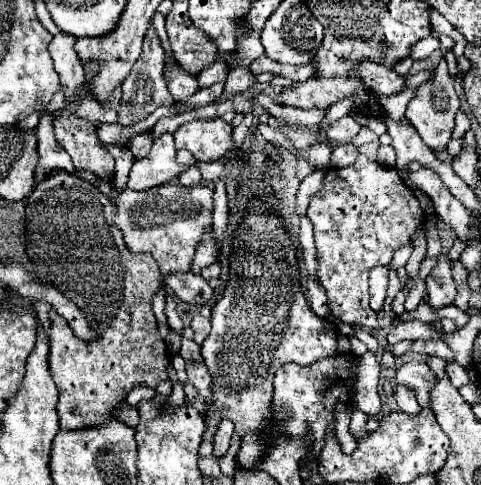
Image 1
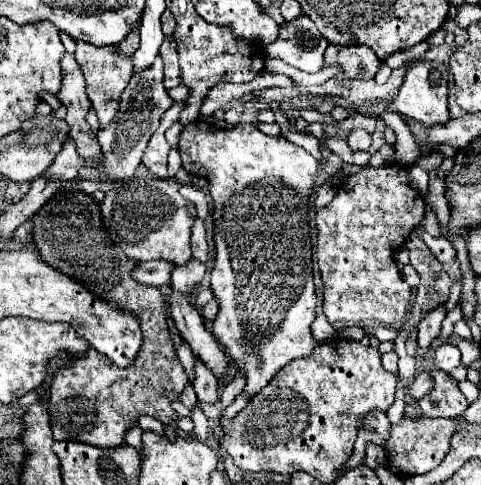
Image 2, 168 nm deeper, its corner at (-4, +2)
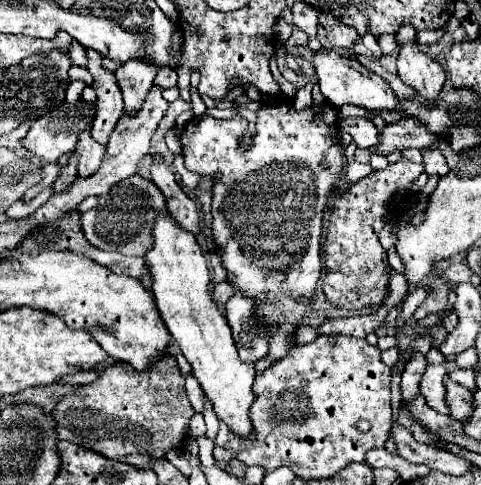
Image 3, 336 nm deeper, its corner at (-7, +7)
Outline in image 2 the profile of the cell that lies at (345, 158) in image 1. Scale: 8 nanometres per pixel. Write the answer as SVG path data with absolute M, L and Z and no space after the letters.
M354 130L354 132L350 132L348 146L350 146L352 152L368 150L370 148L370 134L366 130Z

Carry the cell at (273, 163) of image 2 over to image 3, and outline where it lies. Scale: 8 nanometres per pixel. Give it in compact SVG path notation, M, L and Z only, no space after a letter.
M275 95L273 103L263 105L257 111L257 135L253 137L253 147L243 153L239 149L239 137L247 129L247 119L213 119L195 117L187 123L181 147L185 167L193 173L207 175L213 179L211 193L211 213L213 213L213 237L217 253L227 269L229 283L243 295L257 301L257 315L261 321L275 321L279 325L277 335L271 339L269 357L273 361L287 355L293 347L291 335L295 323L309 309L315 295L315 287L321 275L319 241L323 231L323 213L329 207L329 197L341 179L345 159L341 153L339 129L337 129L337 109L331 103L315 103L303 111L295 111L291 99Z

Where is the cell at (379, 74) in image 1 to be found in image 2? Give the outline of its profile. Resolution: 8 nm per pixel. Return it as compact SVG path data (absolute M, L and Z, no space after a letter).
M328 46L324 66L338 66L348 80L372 80L382 68L382 60L368 46Z

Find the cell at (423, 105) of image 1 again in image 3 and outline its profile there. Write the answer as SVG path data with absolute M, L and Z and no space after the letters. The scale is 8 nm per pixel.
M403 25L395 33L397 39L397 73L401 81L409 87L413 87L419 95L425 97L425 101L433 101L445 83L445 71L443 67L427 57L421 49L417 49L417 33L413 25Z

